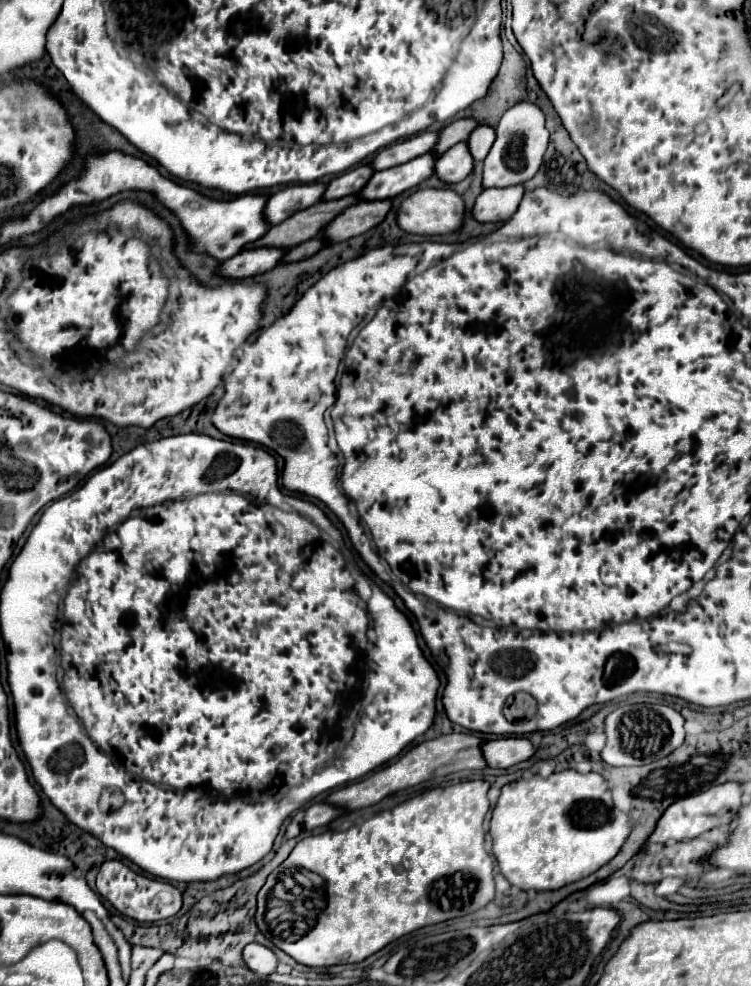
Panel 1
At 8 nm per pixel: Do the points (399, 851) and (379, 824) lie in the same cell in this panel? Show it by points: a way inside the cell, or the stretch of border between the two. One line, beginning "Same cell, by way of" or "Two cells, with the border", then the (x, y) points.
Same cell, by way of (402, 847)

